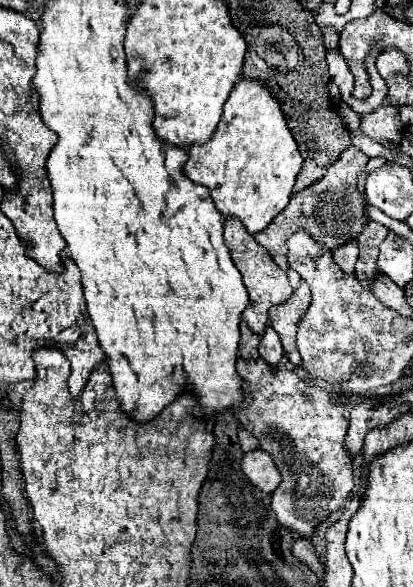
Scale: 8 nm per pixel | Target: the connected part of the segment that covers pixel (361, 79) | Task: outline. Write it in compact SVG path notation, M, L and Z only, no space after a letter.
M348 22L344 30L340 32L340 54L346 60L350 72L354 74L354 90L352 96L358 100L364 100L370 96L370 80L368 72L364 68L366 54L376 44L376 28L378 24L360 24L360 22Z

